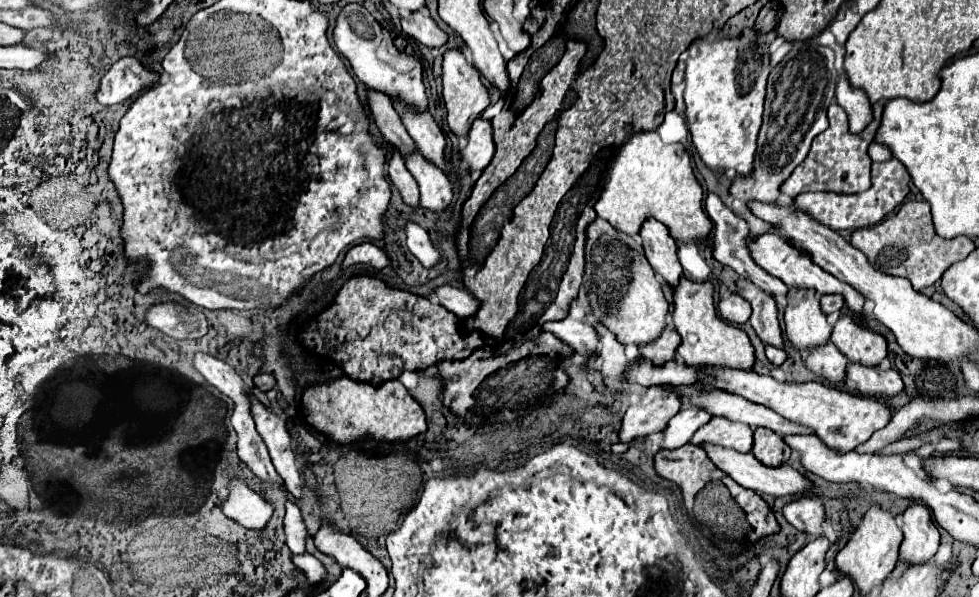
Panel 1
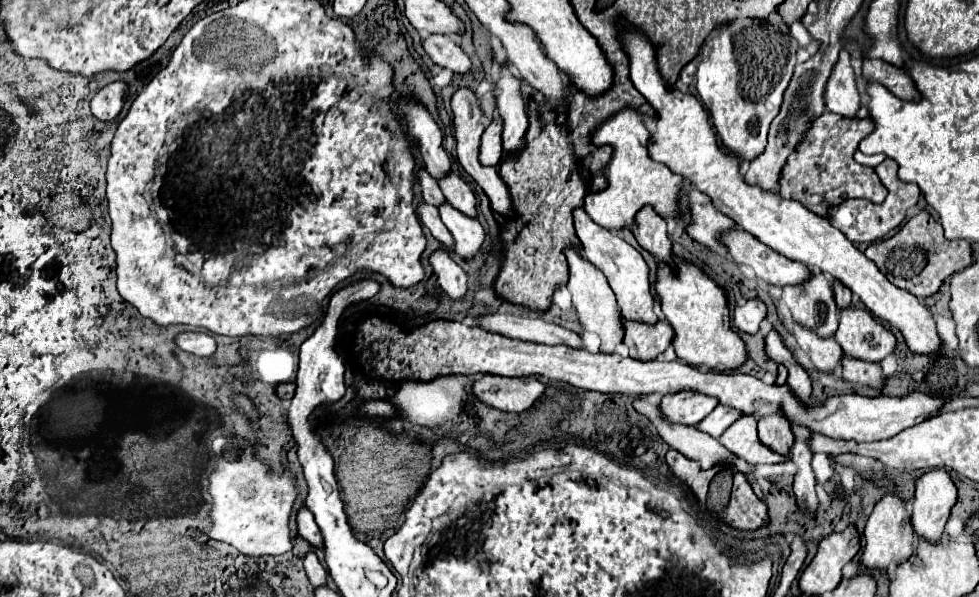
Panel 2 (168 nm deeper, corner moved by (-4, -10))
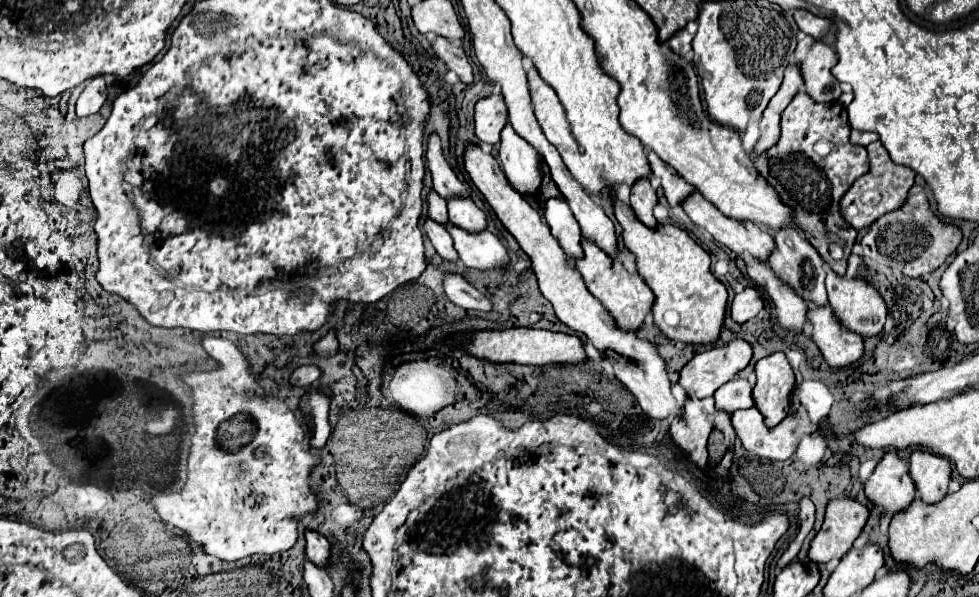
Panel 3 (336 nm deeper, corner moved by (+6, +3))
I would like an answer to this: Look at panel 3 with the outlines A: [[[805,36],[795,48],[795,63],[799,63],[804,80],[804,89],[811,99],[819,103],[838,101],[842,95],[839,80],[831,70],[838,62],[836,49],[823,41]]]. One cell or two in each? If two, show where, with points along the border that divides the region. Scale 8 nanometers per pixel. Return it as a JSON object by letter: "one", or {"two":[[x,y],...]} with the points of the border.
{"A":"one"}

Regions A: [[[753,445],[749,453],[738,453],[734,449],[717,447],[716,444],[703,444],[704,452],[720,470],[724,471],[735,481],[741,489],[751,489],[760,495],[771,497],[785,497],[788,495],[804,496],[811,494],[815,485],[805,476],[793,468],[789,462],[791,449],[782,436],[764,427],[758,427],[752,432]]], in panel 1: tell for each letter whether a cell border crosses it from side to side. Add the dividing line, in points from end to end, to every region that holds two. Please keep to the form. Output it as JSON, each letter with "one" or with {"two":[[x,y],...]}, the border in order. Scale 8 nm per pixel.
{"A":{"two":[[750,453],[764,464],[771,466],[787,463]]}}

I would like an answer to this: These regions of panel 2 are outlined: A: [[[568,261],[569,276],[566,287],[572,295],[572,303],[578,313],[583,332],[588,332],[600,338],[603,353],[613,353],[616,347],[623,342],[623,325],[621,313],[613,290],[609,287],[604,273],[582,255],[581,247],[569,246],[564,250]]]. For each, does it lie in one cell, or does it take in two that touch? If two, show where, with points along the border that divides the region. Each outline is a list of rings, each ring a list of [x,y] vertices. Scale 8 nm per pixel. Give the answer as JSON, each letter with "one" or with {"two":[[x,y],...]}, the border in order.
{"A":"one"}

